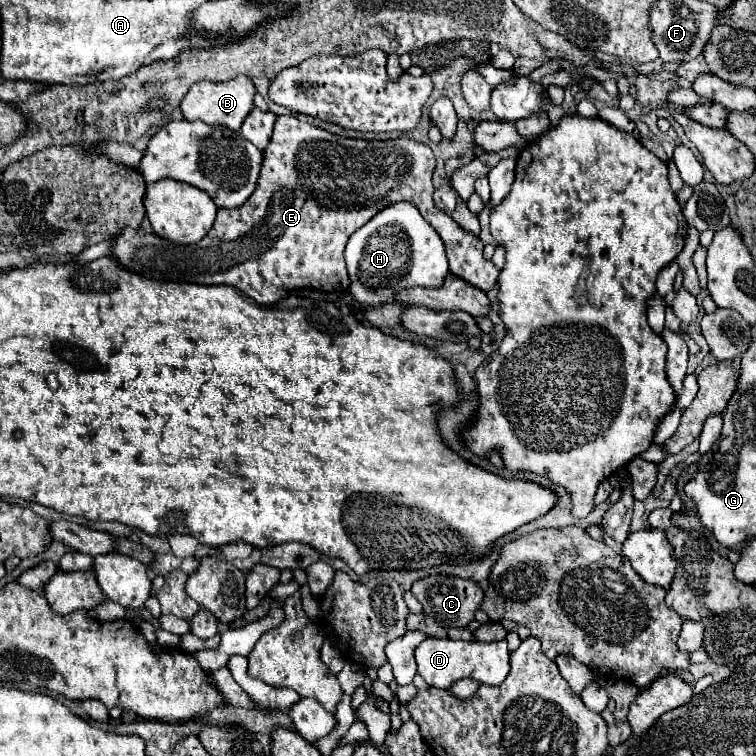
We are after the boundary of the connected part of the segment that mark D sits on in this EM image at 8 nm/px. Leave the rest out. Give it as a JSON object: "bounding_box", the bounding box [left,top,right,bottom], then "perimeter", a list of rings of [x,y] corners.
{"bounding_box":[414,637,508,689],"perimeter":[[[426,637],[414,651],[418,673],[430,687],[448,689],[454,681],[472,677],[478,679],[484,685],[500,685],[508,671],[508,647],[506,641],[492,641],[492,643],[480,643],[480,641],[452,641],[452,639],[438,639],[438,637]]]}

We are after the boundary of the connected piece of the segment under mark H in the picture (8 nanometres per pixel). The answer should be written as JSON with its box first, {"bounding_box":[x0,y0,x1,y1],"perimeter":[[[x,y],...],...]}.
{"bounding_box":[344,203,448,307],"perimeter":[[[396,203],[380,211],[376,219],[368,221],[358,231],[354,231],[346,243],[344,259],[346,259],[346,269],[350,277],[350,293],[360,305],[366,305],[366,307],[396,303],[396,295],[408,287],[426,287],[426,289],[442,287],[448,275],[448,259],[444,255],[444,245],[440,235],[424,221],[424,217],[410,203]]]}

